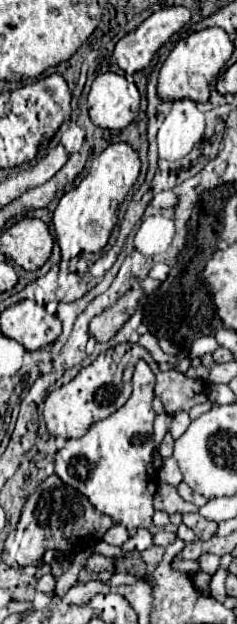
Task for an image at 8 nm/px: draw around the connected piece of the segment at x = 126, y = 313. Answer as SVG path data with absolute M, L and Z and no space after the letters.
M135 284L129 292L125 292L111 308L107 308L103 314L95 316L89 324L89 334L97 340L97 342L109 342L119 330L121 326L133 316L139 298L143 296L143 288L139 284Z

